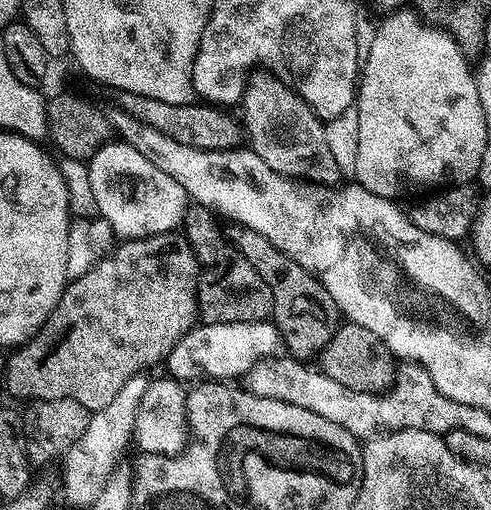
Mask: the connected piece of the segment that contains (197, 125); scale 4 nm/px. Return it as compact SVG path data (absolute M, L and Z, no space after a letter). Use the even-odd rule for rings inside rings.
M119 92L117 104L124 111L148 127L160 131L160 135L168 135L168 139L176 139L176 143L184 143L184 147L209 149L211 151L233 151L243 144L244 129L237 116L229 117L229 112L210 103L164 103L160 99L152 99L135 93Z

